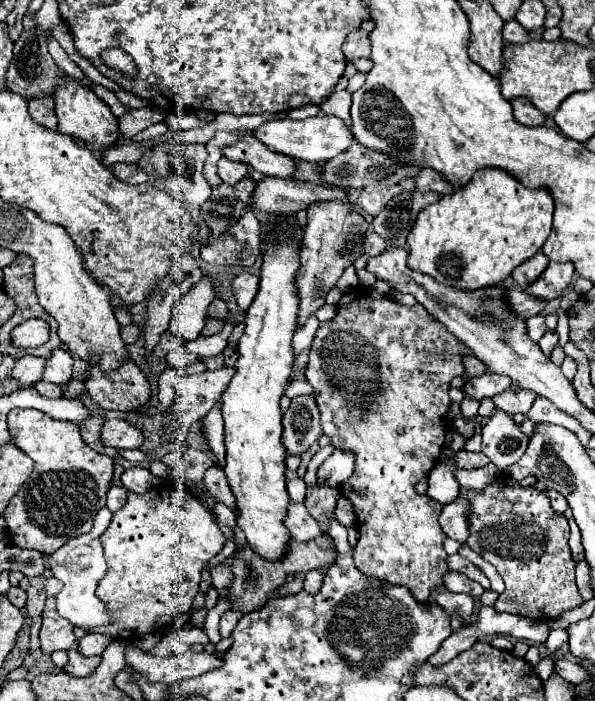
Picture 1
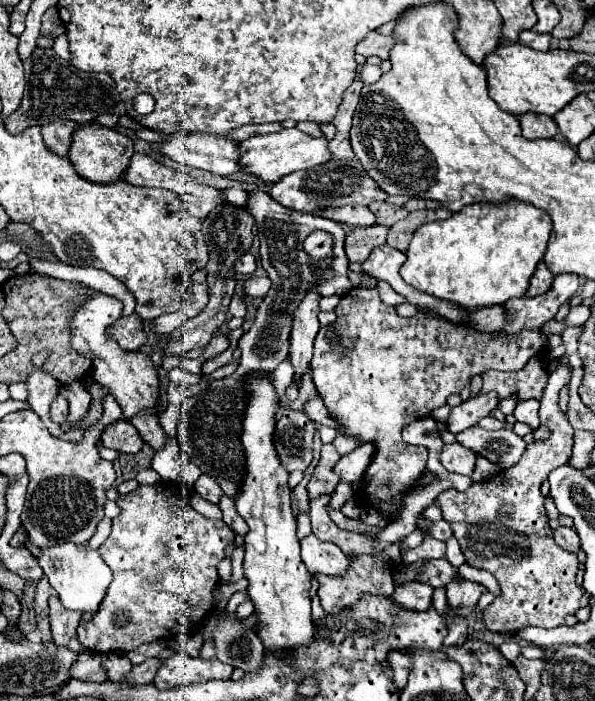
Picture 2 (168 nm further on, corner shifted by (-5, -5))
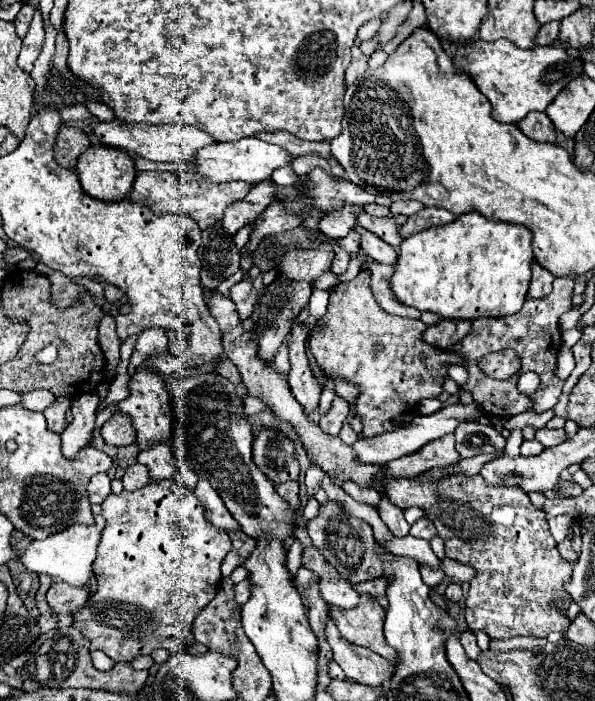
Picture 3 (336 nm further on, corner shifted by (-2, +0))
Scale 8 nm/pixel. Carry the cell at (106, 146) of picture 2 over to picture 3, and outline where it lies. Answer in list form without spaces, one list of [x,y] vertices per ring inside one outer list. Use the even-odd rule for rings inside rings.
[[[92,146],[88,148],[76,166],[76,174],[80,178],[82,190],[96,200],[102,202],[120,202],[124,198],[128,198],[134,178],[136,178],[136,168],[134,162],[130,158],[130,154],[126,154],[124,150],[118,148],[106,148],[106,146]]]

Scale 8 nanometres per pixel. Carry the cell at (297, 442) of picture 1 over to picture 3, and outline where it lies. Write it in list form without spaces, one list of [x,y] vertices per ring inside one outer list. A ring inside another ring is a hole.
[[[262,430],[254,438],[252,456],[254,464],[258,464],[260,472],[266,474],[272,484],[298,480],[300,468],[294,456],[294,444],[288,438],[272,430]]]

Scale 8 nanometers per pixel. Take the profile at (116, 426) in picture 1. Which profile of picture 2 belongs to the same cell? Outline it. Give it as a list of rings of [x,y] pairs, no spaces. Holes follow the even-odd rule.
[[[119,419],[119,421],[111,423],[111,425],[107,425],[105,431],[103,431],[103,435],[101,435],[101,441],[103,441],[105,447],[117,449],[121,453],[137,453],[143,447],[141,435],[125,419]]]

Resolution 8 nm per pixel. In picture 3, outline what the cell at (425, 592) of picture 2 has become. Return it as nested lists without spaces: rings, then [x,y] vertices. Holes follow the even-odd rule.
[[[376,578],[376,580],[372,580],[372,582],[354,584],[354,588],[356,588],[356,592],[360,592],[360,594],[370,594],[372,598],[376,598],[382,608],[388,608],[388,600],[386,600],[386,580],[384,580],[384,578]]]

